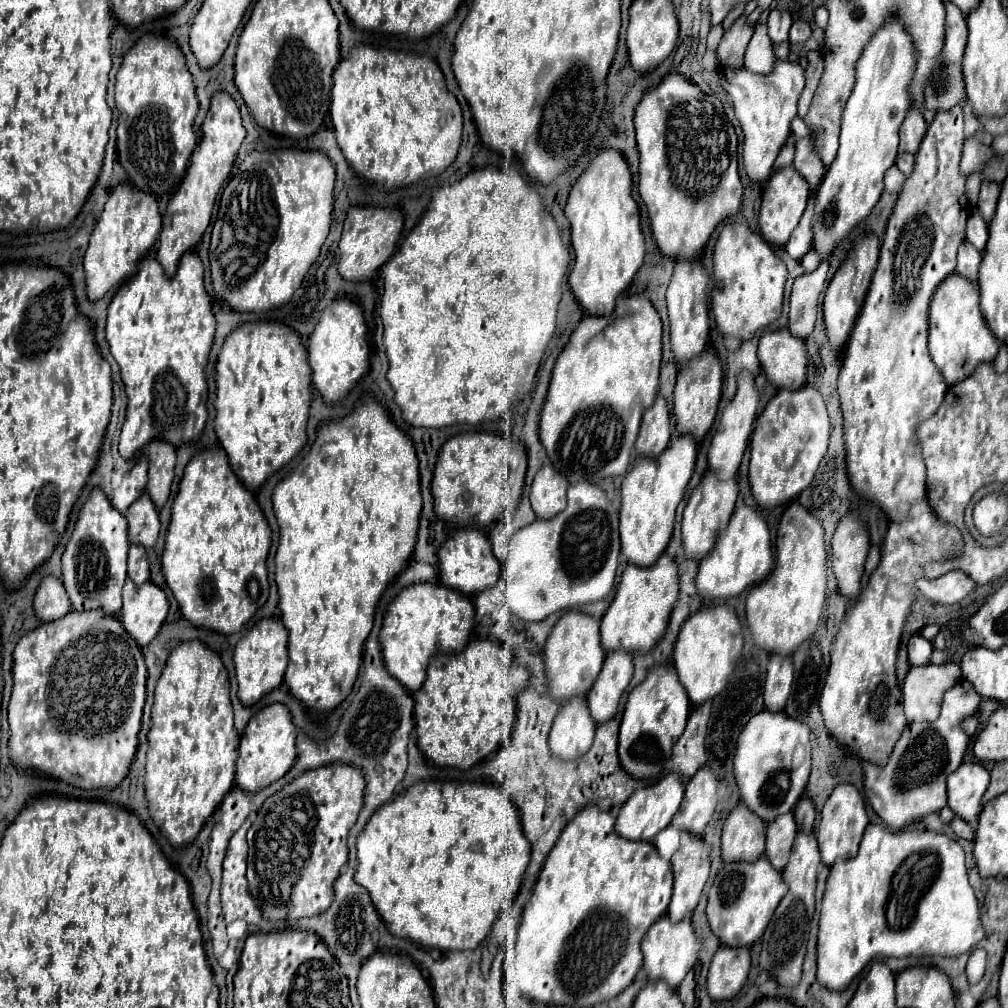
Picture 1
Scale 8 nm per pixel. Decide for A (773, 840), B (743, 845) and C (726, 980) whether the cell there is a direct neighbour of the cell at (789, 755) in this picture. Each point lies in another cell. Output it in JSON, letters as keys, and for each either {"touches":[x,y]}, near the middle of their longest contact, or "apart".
{"A":{"touches":[778,816]},"B":{"touches":[753,811]},"C":"apart"}

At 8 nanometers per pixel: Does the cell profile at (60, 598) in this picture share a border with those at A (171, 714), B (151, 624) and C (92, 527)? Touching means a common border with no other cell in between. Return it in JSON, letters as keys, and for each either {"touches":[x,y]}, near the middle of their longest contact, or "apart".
{"A":"apart","B":"apart","C":{"touches":[67,594]}}

